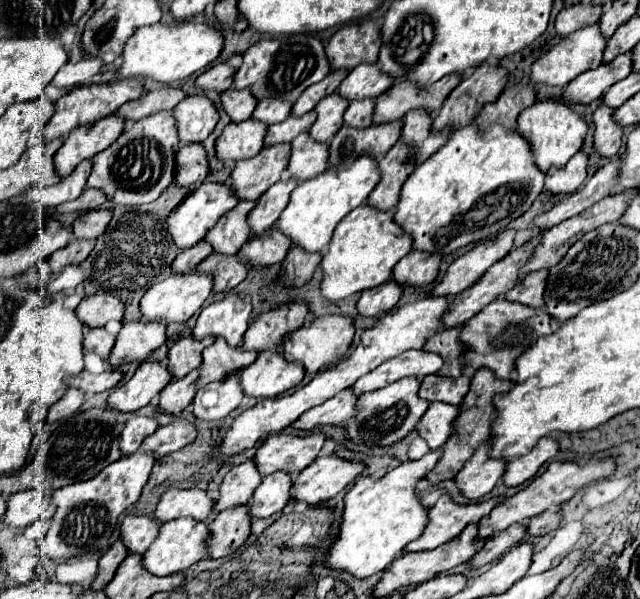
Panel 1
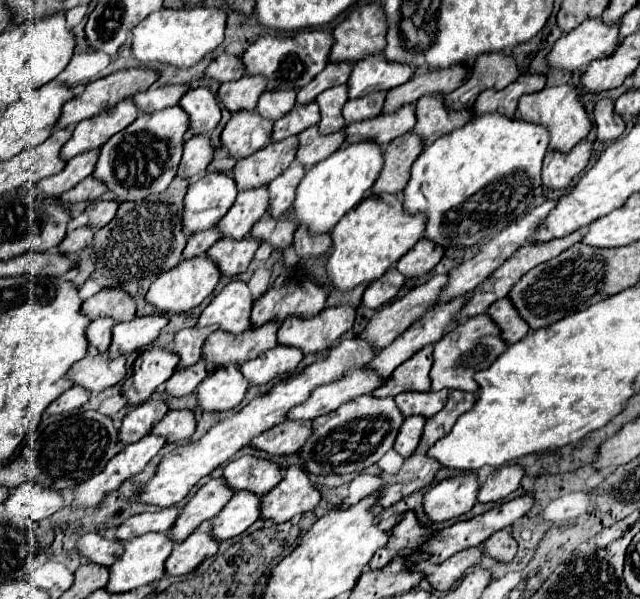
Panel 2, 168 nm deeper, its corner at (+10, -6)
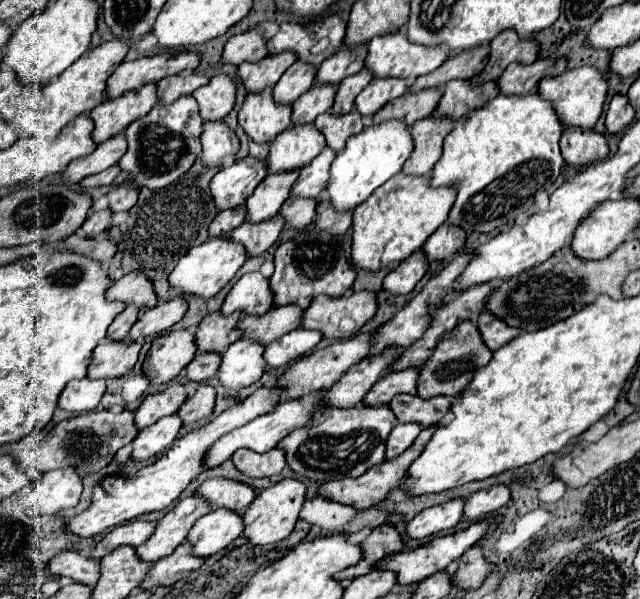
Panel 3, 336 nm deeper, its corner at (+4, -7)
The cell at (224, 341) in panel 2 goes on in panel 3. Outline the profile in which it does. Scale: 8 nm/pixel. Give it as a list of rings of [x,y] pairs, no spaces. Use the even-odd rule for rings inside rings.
[[[295,304],[271,308],[263,316],[245,316],[239,320],[237,328],[241,330],[243,338],[259,342],[263,346],[275,342],[279,336],[285,336],[291,330],[297,330],[301,324],[303,310]]]

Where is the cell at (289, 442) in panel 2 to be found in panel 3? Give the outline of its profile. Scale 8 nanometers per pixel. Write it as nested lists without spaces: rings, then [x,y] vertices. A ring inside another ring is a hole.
[[[241,448],[239,452],[233,454],[233,464],[241,470],[247,472],[249,476],[263,478],[263,476],[275,476],[279,474],[285,466],[287,460],[283,460],[281,448],[273,448],[271,452],[251,452],[249,448]]]

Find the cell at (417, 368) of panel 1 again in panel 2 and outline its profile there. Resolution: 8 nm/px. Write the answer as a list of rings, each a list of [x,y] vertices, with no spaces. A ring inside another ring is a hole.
[[[347,369],[345,375],[341,375],[339,379],[313,389],[307,401],[291,407],[287,411],[287,419],[313,421],[321,415],[335,411],[341,403],[347,403],[359,395],[373,393],[373,389],[381,387],[381,383],[385,381],[377,379],[377,375],[369,369]]]

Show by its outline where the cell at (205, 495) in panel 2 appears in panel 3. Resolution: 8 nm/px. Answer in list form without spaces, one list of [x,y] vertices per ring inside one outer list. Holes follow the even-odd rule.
[[[189,496],[177,502],[175,508],[159,520],[155,534],[145,544],[137,546],[137,554],[147,562],[157,562],[169,556],[187,538],[187,532],[195,524],[195,520],[211,510],[211,504],[207,504],[203,496]]]

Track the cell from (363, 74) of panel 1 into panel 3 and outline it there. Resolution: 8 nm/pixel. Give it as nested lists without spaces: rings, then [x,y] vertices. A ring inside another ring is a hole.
[[[387,34],[377,36],[369,42],[369,54],[365,60],[365,68],[373,74],[373,78],[417,78],[437,70],[449,56],[447,46],[439,48],[423,48],[411,44],[405,34]]]

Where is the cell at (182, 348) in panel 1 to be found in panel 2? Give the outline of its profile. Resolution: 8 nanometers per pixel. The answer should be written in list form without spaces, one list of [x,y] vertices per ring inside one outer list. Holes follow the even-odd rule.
[[[191,327],[191,329],[181,329],[175,335],[175,345],[173,351],[179,355],[179,367],[191,367],[195,365],[201,355],[203,355],[203,345],[205,339],[213,333],[211,327]]]

